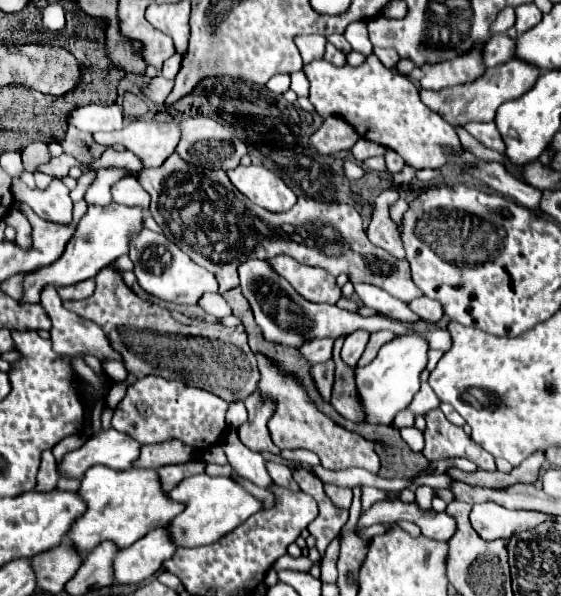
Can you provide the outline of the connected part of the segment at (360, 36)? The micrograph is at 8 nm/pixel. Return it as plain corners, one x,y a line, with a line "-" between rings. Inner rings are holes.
363,20
361,22
351,22
345,30
345,38
347,38
347,42
351,44
353,50
357,50
365,56
369,56
373,52
373,46
367,38
367,24

